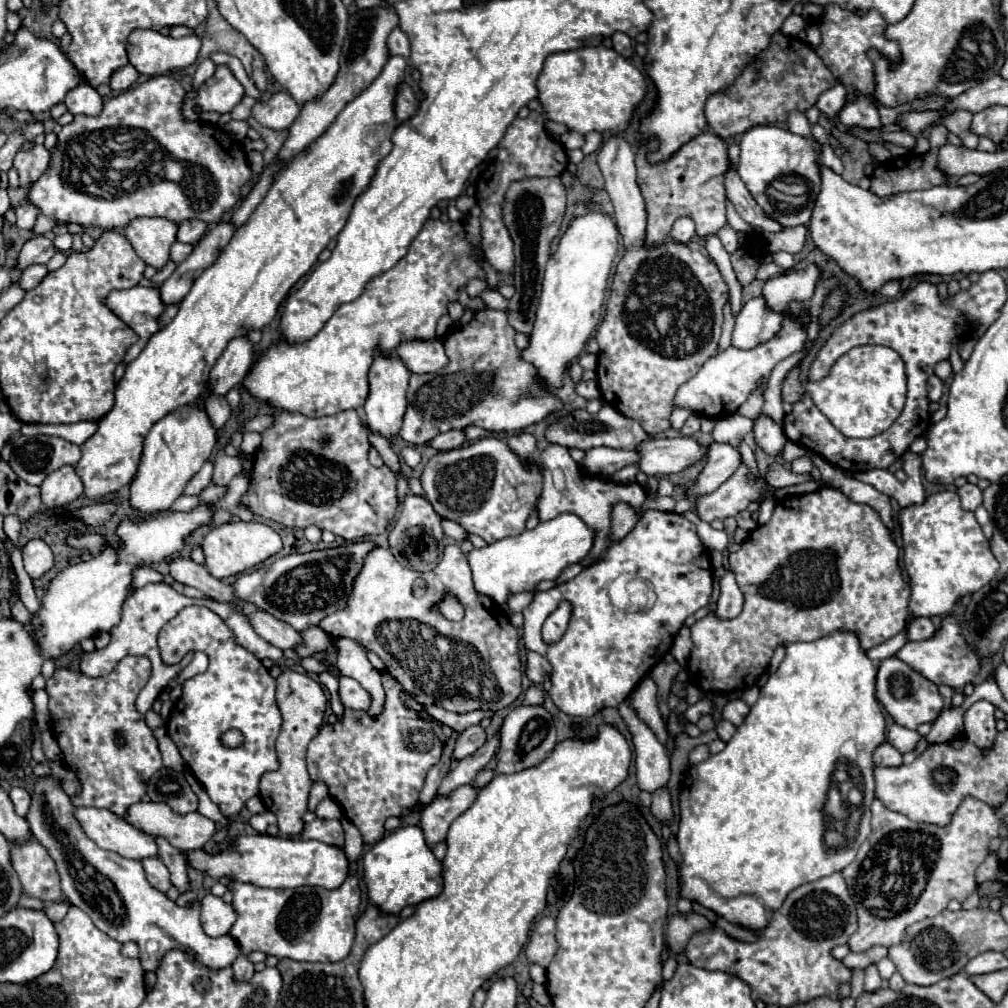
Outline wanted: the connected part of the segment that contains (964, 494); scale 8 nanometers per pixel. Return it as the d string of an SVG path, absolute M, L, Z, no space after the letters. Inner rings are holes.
M965 484L965 486L961 486L959 490L957 490L957 494L959 494L959 498L961 498L961 506L963 506L963 510L975 510L981 502L983 502L983 498L981 498L981 490L975 486L975 484Z

